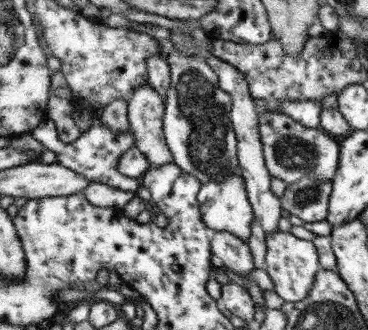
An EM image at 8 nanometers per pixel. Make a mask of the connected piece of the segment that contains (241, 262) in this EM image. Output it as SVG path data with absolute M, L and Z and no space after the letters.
M228 232L211 233L212 254L220 258L225 267L238 274L244 283L247 284L248 291L251 292L255 299L258 310L266 309L266 303L262 293L266 292L256 286L250 278L250 273L256 269L254 267L254 257L248 247L248 242L242 242L238 236L232 236Z

